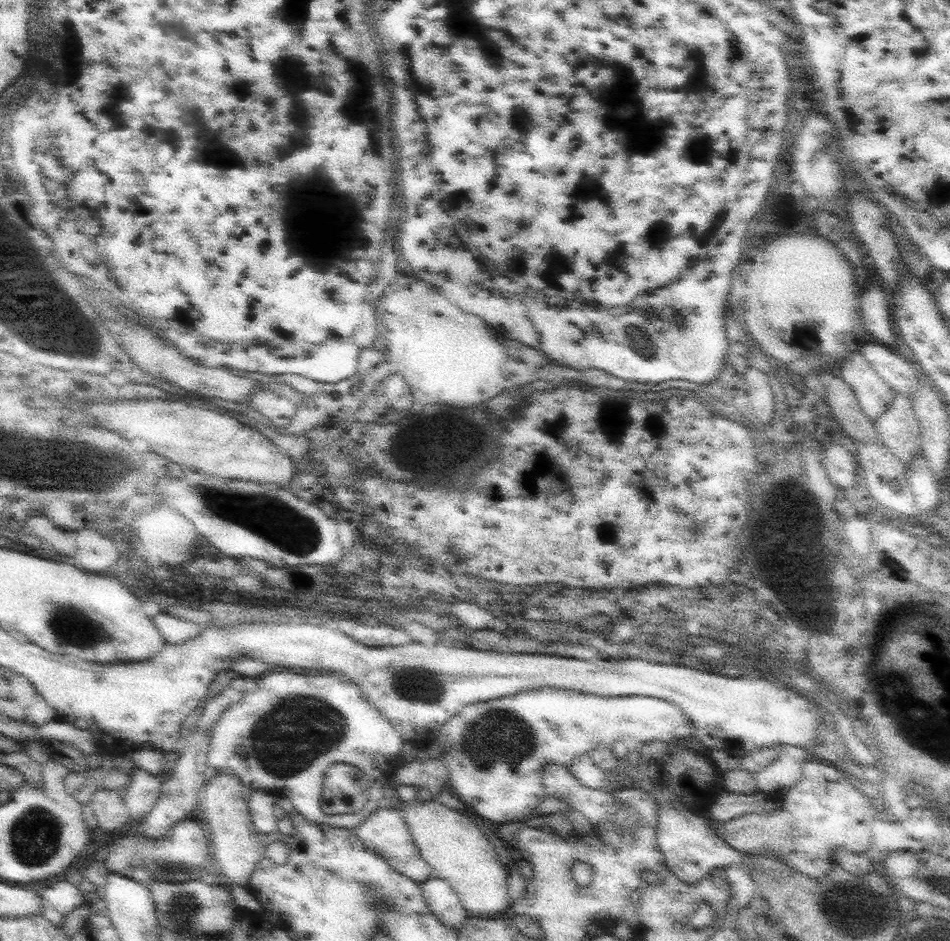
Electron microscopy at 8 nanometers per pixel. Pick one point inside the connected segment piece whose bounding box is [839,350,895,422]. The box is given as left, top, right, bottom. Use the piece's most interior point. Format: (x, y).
(874, 395)

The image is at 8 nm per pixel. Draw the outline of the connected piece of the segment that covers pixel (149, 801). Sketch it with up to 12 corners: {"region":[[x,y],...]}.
{"region":[[135,766],[123,796],[139,824],[159,800],[163,776]]}

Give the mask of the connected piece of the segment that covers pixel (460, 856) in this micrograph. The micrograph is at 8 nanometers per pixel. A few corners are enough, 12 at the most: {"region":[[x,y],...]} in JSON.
{"region":[[395,802],[431,878],[469,916],[511,908],[507,872],[467,816]]}

